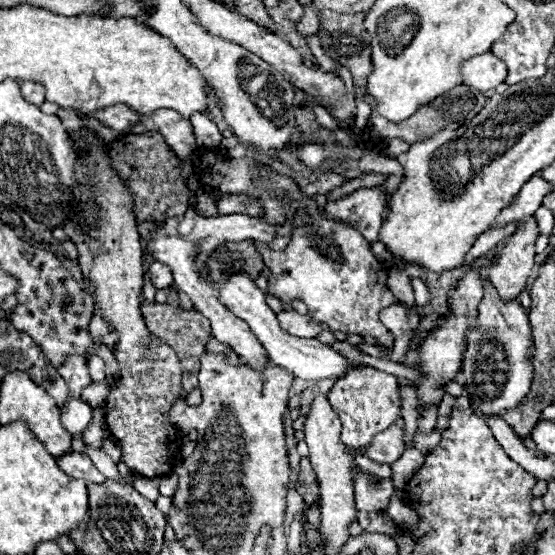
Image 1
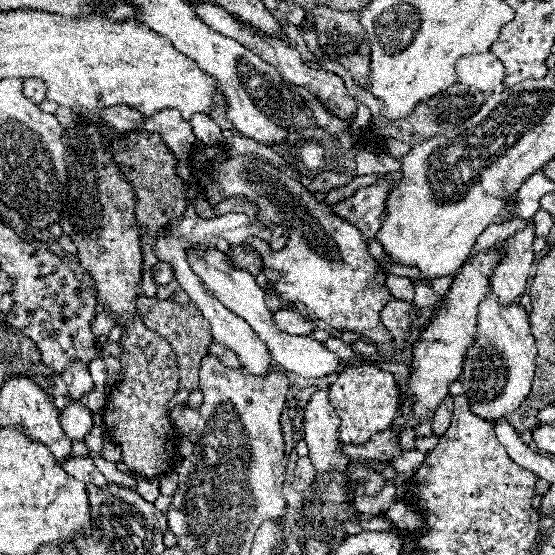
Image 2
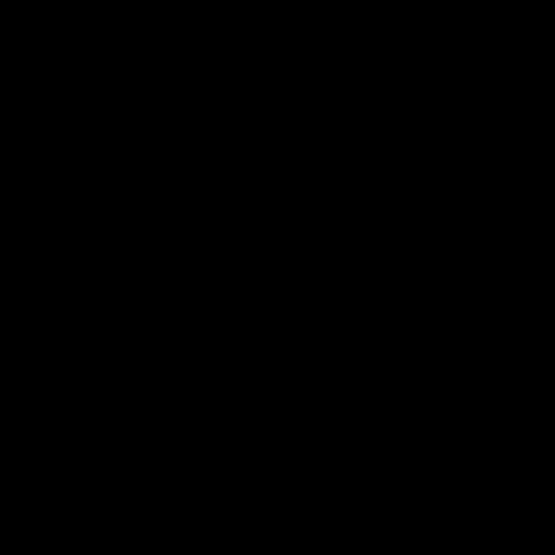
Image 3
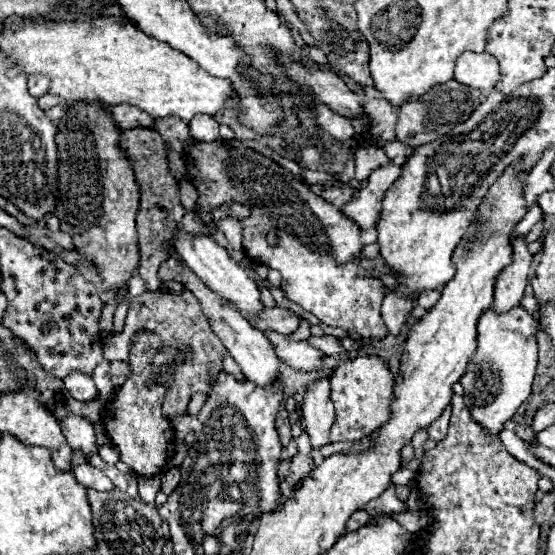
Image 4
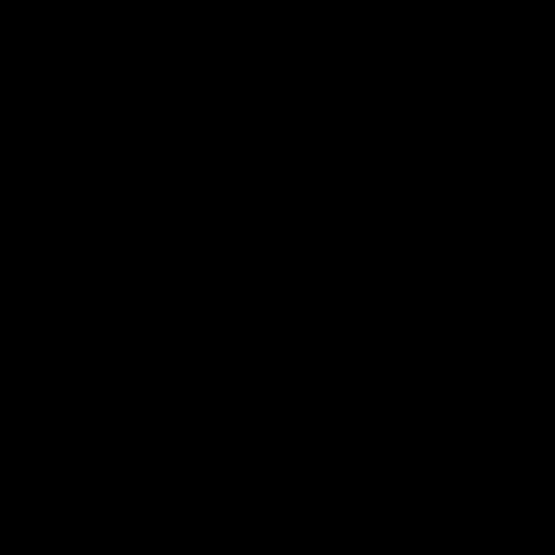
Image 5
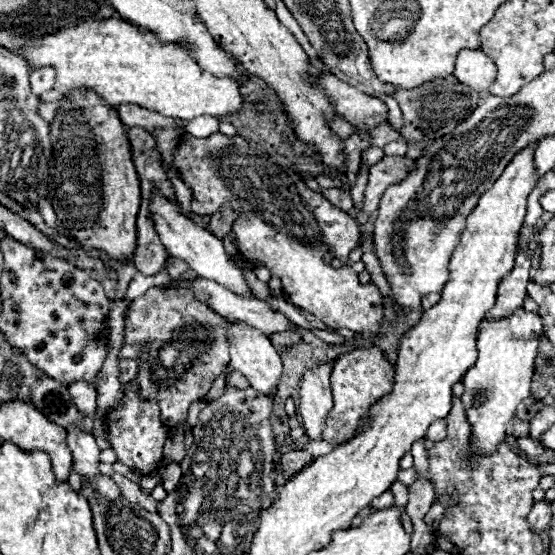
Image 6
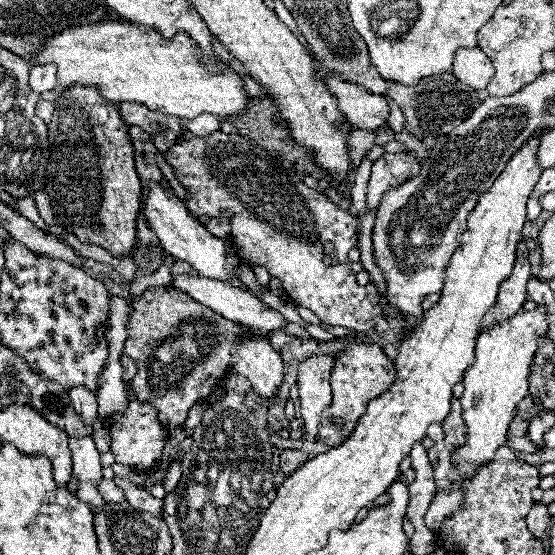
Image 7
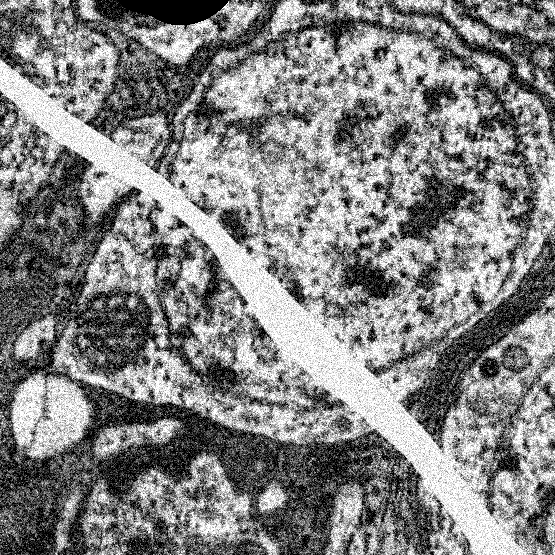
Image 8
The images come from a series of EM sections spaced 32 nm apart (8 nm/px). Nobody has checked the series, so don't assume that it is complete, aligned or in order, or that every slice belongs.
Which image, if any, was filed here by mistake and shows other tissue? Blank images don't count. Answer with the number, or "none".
8

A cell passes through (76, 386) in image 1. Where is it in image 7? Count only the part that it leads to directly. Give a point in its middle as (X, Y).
(84, 401)

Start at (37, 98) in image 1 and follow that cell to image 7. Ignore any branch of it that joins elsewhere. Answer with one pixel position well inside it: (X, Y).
(43, 78)

